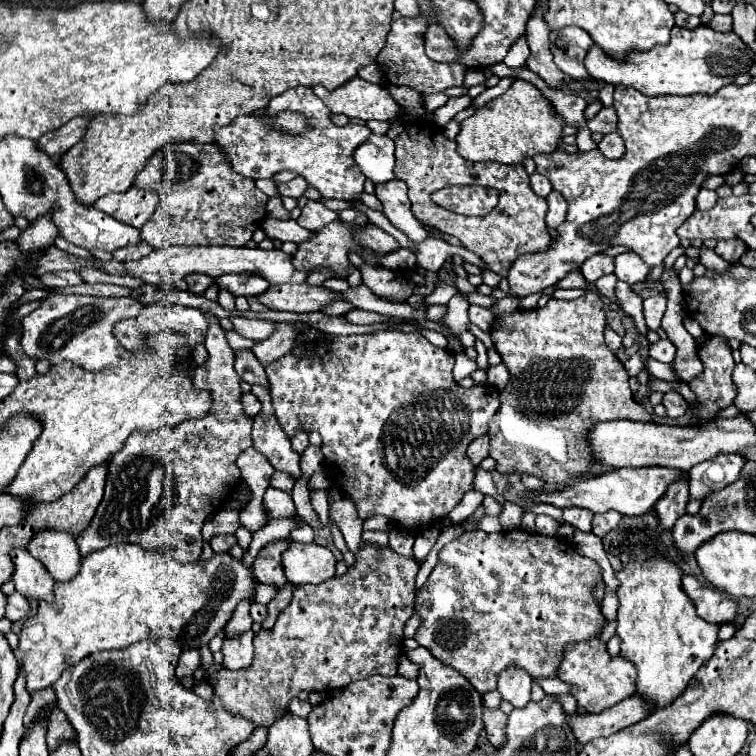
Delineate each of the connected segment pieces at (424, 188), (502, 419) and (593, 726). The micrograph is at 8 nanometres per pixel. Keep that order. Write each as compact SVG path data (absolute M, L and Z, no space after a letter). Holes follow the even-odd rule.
M414 120L406 122L402 134L396 138L396 166L394 174L398 180L406 182L408 198L412 202L412 214L420 218L424 226L434 226L444 234L454 236L466 250L478 254L482 262L500 274L502 278L508 276L508 268L520 254L528 252L544 252L550 246L552 236L546 230L544 216L546 216L546 200L536 196L530 188L528 174L522 164L498 164L498 162L468 162L456 152L456 142L446 138L444 132L436 122L428 120ZM452 184L478 184L496 188L500 194L498 206L492 214L482 218L474 216L460 216L436 206L430 200L430 194L438 188L452 186Z
M586 290L584 296L576 300L552 298L544 308L516 310L494 318L490 338L510 372L510 382L506 390L500 392L500 408L488 430L490 456L498 462L496 470L500 474L532 474L546 484L568 484L574 476L596 464L584 440L588 428L616 418L650 422L652 416L634 400L634 394L628 388L628 372L604 342L604 328L604 302L594 290Z
M630 696L622 700L620 704L600 712L600 714L576 714L568 716L568 726L572 726L572 732L580 744L586 744L600 736L610 736L630 724L636 724L648 716L648 710L644 710L640 698Z

